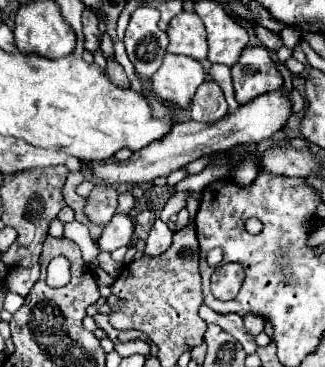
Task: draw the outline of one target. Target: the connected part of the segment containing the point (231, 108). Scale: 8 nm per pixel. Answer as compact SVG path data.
M212 64L212 70L210 70L210 76L212 80L216 80L226 96L226 102L228 102L228 113L233 113L238 108L238 102L234 100L234 88L232 88L232 78L230 78L230 68L228 66L222 66L222 64Z

